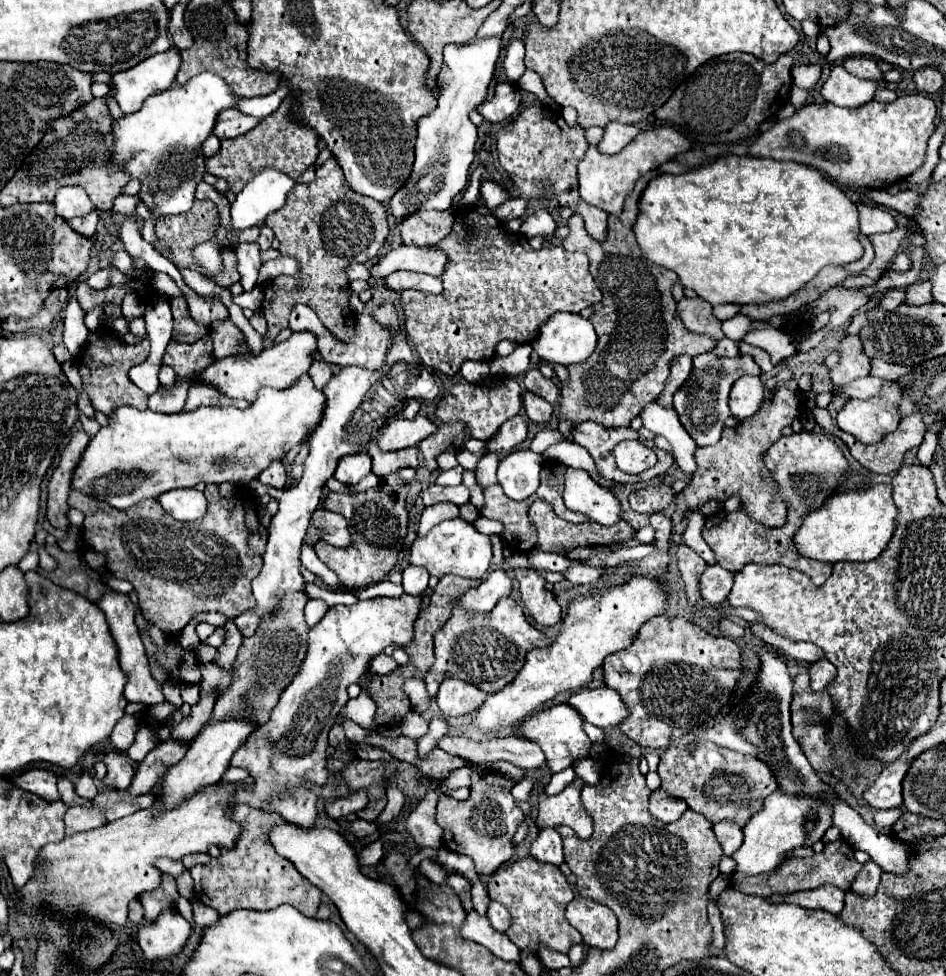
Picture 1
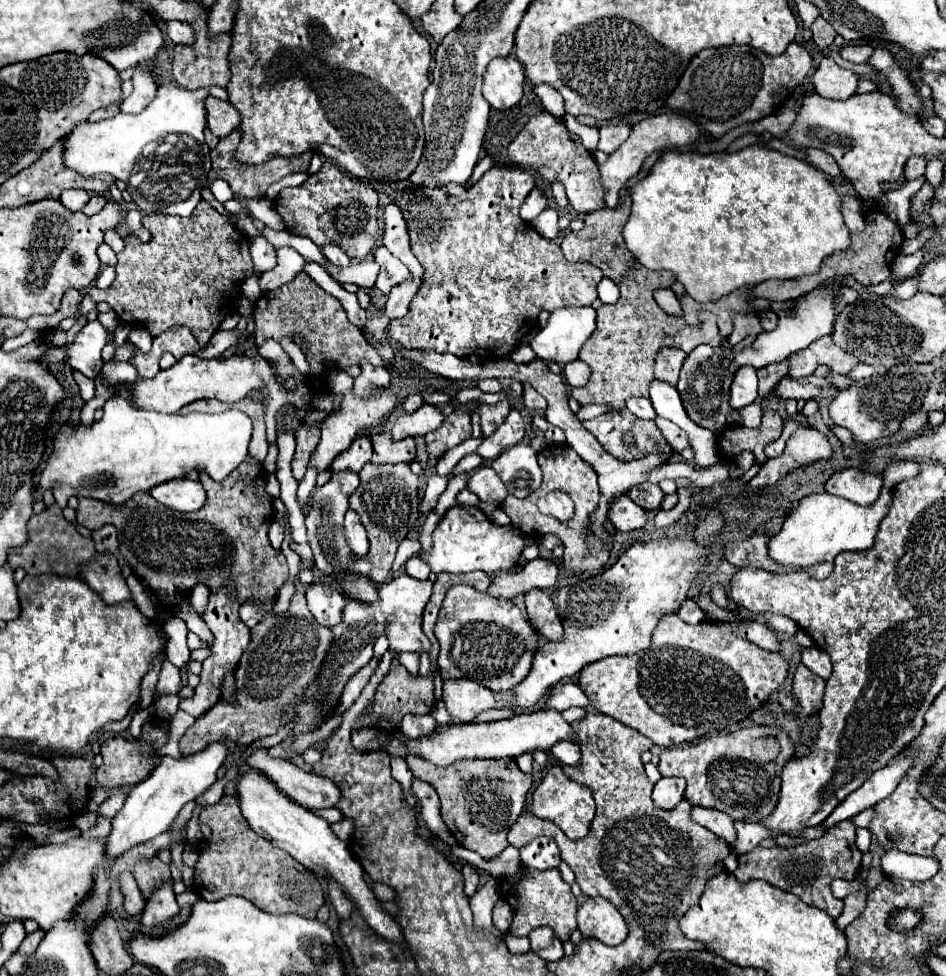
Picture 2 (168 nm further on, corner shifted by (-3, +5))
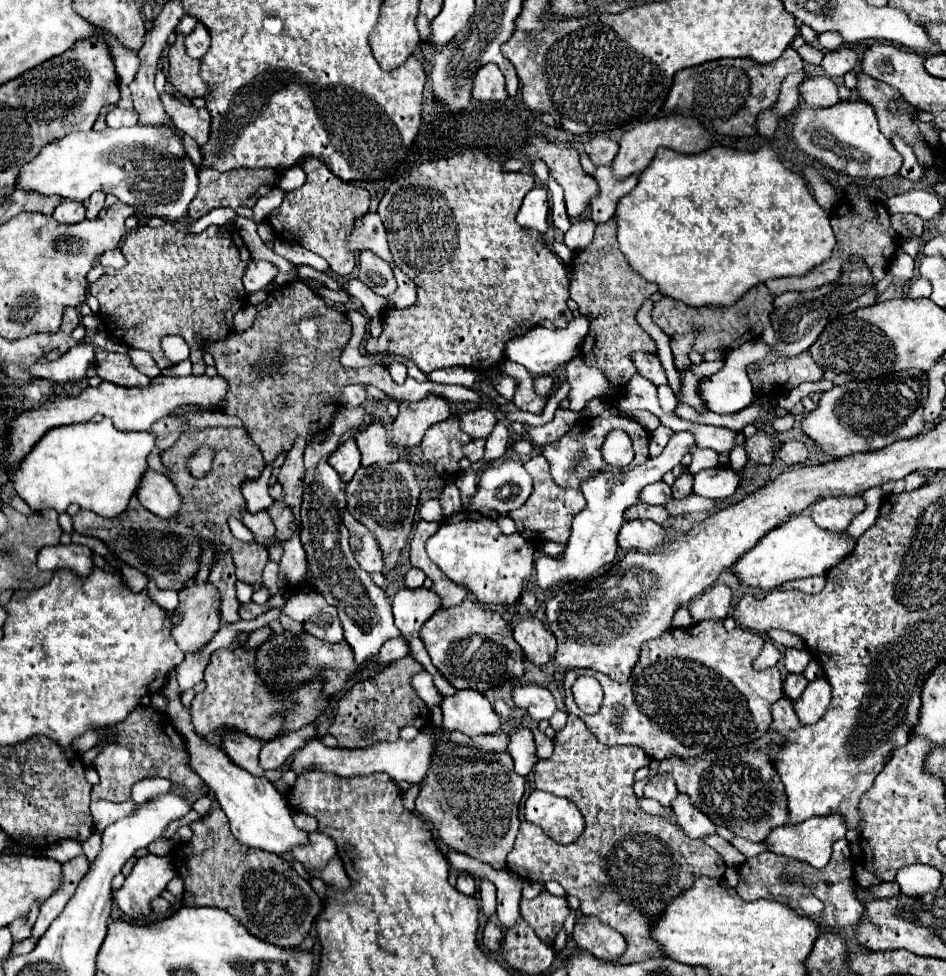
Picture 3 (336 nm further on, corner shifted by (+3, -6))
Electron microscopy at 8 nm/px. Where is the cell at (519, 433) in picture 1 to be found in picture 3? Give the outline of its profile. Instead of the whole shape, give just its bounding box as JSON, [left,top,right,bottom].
[481,422,509,464]

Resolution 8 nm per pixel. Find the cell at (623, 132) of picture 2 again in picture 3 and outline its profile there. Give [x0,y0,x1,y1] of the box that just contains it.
[587,138,619,166]

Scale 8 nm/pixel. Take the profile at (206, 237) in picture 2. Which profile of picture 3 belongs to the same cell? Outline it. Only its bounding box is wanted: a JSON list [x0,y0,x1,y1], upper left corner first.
[89,224,251,374]

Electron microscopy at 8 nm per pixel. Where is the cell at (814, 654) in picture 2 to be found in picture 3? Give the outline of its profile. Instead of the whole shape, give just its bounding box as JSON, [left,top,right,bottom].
[785,648,811,674]

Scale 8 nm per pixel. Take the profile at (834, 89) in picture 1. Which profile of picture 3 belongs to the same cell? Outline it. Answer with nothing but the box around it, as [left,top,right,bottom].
[799,76,839,106]

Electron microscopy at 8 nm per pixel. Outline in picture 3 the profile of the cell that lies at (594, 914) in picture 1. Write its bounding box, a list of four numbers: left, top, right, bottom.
[573,916,625,960]

